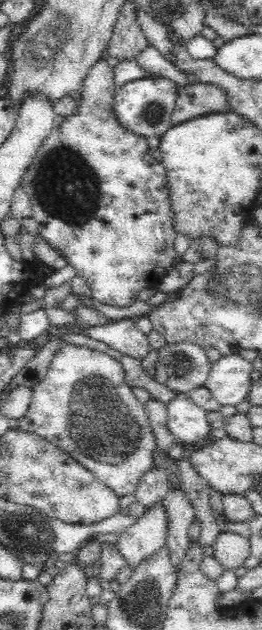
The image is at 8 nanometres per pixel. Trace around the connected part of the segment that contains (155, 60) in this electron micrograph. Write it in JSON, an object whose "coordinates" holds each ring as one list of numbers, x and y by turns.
{"coordinates":[[147,46,137,57,141,69,145,69,149,76,170,79,175,86,187,86,187,74,173,63,167,61,154,47]]}

